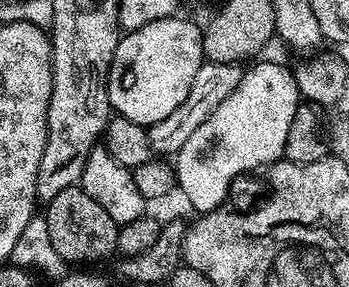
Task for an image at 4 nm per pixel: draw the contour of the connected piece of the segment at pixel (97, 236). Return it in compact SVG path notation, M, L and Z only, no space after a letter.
M79 184L66 187L66 191L58 191L54 199L46 202L45 209L48 210L43 210L42 216L49 224L50 240L64 263L100 261L117 252L120 226L114 219L110 219L110 215L106 215L106 207L102 207L102 203L94 203L94 199L90 199L90 195L86 195Z

